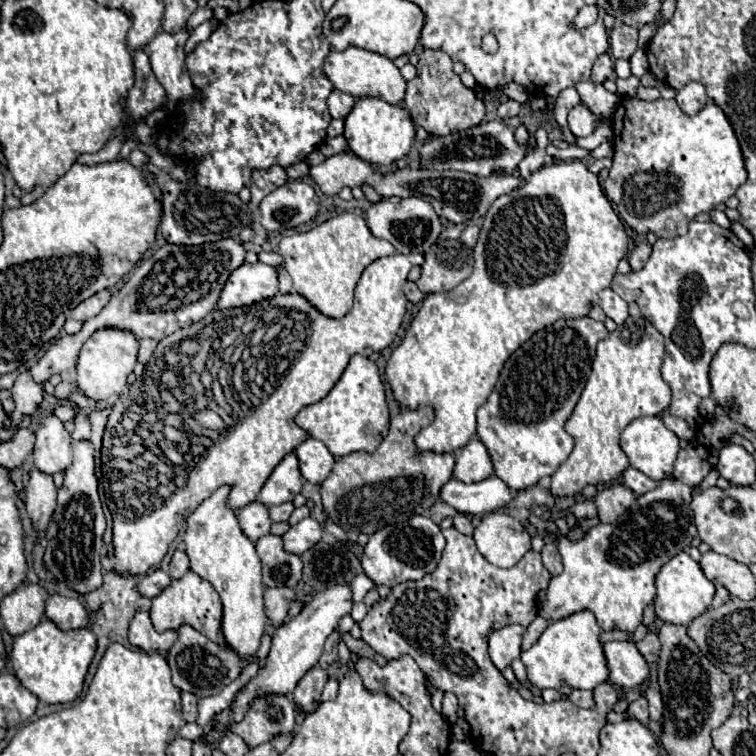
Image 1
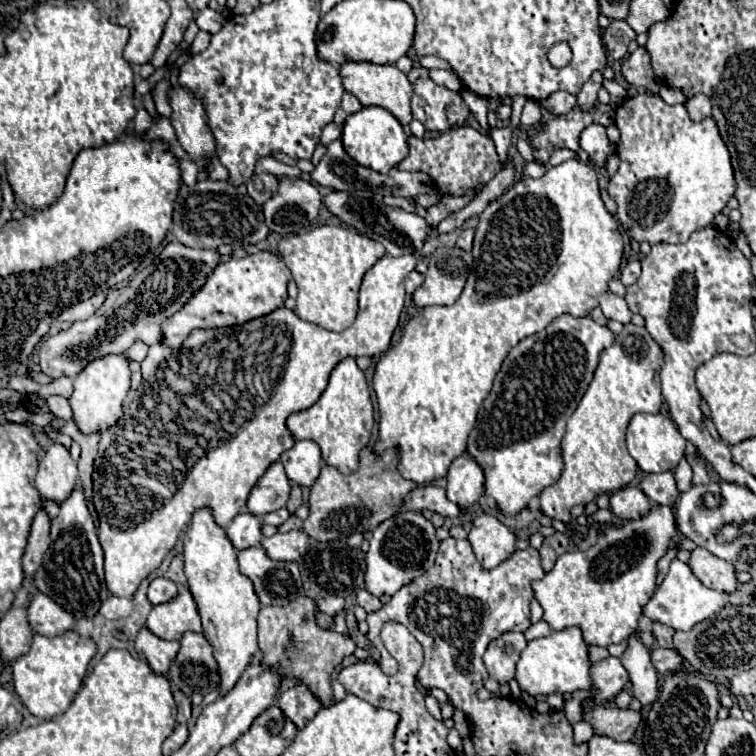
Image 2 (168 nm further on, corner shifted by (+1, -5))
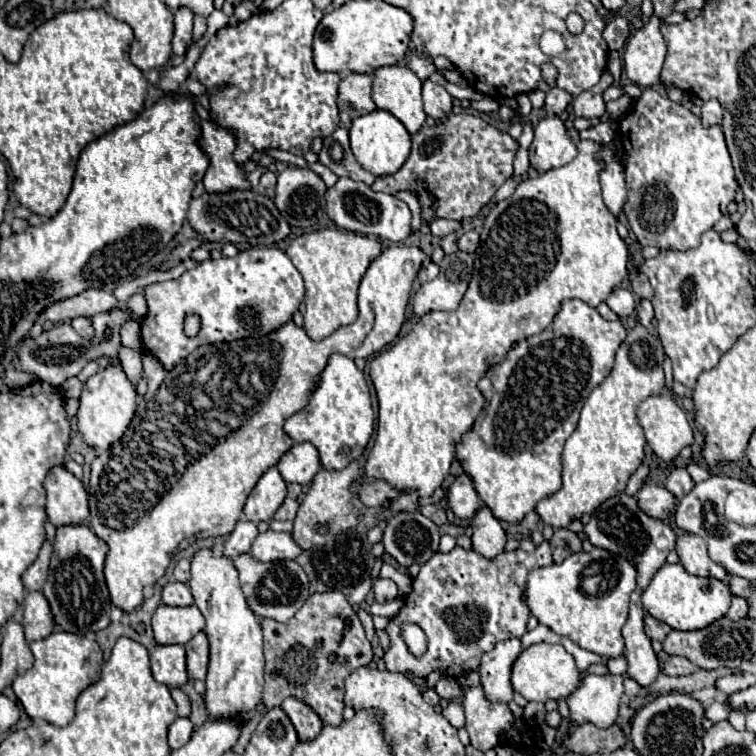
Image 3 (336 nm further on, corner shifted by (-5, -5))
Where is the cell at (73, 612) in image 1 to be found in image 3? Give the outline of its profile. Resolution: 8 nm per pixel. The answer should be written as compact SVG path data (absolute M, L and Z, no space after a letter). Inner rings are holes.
M28 592L24 598L24 636L28 642L46 638L54 630L54 618L42 592Z

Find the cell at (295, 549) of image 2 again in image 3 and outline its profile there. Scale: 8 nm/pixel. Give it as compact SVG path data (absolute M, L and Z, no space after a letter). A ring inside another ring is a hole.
M268 530L254 538L250 554L260 562L272 560L294 560L302 550L296 546L290 534Z

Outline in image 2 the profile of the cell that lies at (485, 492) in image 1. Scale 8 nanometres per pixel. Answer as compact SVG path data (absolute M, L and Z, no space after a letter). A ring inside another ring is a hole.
M424 486L420 490L414 490L408 494L408 500L404 504L406 510L432 510L446 518L460 518L464 510L458 504L452 504L446 496L446 488L438 486Z

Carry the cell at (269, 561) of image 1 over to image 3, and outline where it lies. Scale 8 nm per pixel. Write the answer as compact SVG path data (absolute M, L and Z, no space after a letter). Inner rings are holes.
M242 554L232 560L238 570L238 580L242 592L246 596L248 608L256 614L256 618L272 618L278 622L288 622L310 596L308 592L308 576L294 560L276 560L276 562L258 562L252 554Z

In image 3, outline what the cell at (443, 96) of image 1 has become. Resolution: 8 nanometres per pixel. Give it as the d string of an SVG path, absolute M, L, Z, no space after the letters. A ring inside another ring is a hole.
M426 80L422 88L422 96L424 96L424 110L434 120L444 120L450 114L452 96L442 86L434 84L432 80Z

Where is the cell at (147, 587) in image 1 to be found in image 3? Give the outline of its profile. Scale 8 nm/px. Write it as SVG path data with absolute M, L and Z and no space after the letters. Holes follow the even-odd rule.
M170 582L162 590L162 602L168 606L192 606L194 598L188 584L182 582Z

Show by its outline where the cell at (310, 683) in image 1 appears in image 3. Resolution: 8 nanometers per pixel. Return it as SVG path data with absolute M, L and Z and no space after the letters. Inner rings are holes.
M286 698L282 702L282 710L288 714L288 718L292 720L296 732L298 732L298 740L306 742L306 740L314 740L320 730L322 730L322 720L314 714L312 708L308 708L304 702L296 700L296 698Z

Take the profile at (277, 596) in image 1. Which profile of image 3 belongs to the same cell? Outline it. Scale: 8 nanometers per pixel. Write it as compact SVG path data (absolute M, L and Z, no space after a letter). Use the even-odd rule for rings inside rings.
M342 592L312 594L290 622L282 624L270 618L262 620L262 634L264 634L264 656L266 656L264 706L268 710L276 708L282 704L284 698L292 696L302 700L306 706L310 706L320 716L324 726L342 724L344 680L346 676L350 676L350 672L372 662L372 646L366 640L362 622L358 614L352 610L352 604L348 602L348 598Z

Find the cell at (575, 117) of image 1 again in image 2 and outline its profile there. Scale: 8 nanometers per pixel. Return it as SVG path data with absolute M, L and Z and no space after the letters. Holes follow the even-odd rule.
M598 104L594 112L580 112L580 108L574 108L568 114L556 116L552 122L546 122L544 130L540 128L532 138L536 160L540 164L546 164L556 148L570 148L577 152L581 161L589 162L588 155L579 146L579 138L580 132L592 122L610 126L614 122L614 110L604 104Z

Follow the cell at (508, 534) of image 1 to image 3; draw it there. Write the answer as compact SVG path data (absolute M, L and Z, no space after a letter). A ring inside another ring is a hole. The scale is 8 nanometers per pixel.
M482 506L472 522L474 530L474 550L486 558L494 558L500 552L504 552L506 544L506 532L502 530L500 522L492 516L492 512Z

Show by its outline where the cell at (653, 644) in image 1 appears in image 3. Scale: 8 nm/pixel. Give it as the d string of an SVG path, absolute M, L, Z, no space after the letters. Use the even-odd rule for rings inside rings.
M670 656L666 662L664 662L664 668L662 672L664 674L670 674L670 676L680 676L680 674L692 674L692 672L698 672L700 668L696 664L692 664L690 660L682 658L682 656Z

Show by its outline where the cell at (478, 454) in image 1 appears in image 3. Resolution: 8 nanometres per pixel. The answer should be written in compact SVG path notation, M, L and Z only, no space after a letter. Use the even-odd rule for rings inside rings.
M460 474L454 484L448 488L448 506L454 512L454 516L462 520L470 520L476 510L480 508L480 498L472 486L472 480L468 474Z

